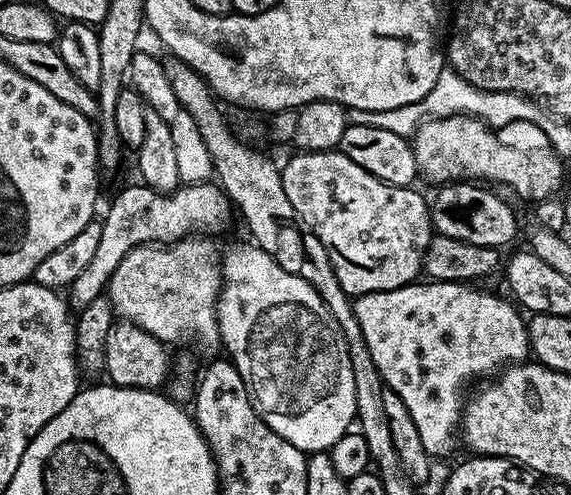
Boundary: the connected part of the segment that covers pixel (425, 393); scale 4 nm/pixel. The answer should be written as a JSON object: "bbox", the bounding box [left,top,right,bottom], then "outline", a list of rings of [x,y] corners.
{"bbox":[354,280,531,459],"outline":[[[427,280],[425,282],[426,285],[418,284],[401,285],[398,289],[376,291],[375,293],[366,293],[362,297],[354,297],[354,314],[360,323],[360,331],[364,335],[364,343],[368,345],[368,355],[372,357],[372,363],[376,363],[376,371],[380,371],[383,386],[392,390],[396,395],[400,395],[400,400],[403,401],[404,407],[408,407],[408,415],[412,415],[412,423],[416,423],[416,431],[420,435],[420,443],[424,443],[424,451],[428,451],[428,455],[432,459],[438,459],[438,457],[448,456],[453,451],[454,437],[456,441],[456,438],[459,436],[459,425],[464,408],[462,389],[468,388],[477,377],[490,379],[499,371],[505,370],[509,366],[525,362],[531,356],[530,330],[528,328],[527,318],[525,316],[523,318],[521,317],[523,314],[513,300],[507,299],[505,301],[504,298],[497,297],[494,293],[481,293],[478,287],[475,287],[473,284],[460,281]]]}

